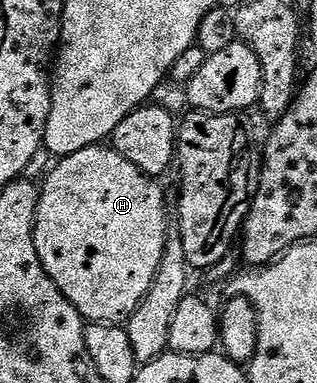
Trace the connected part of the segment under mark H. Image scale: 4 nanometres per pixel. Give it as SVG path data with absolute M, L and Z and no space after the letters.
M93 145L90 149L75 151L75 155L62 157L56 162L57 166L40 182L41 198L37 208L37 222L35 223L35 251L39 251L39 263L47 271L47 275L63 291L63 295L77 308L79 315L89 323L121 323L131 316L139 307L141 300L147 295L155 275L159 271L159 263L163 259L165 244L171 236L171 213L165 210L165 193L161 190L162 182L156 177L149 177L135 163L127 163L123 155L119 155L112 147Z

